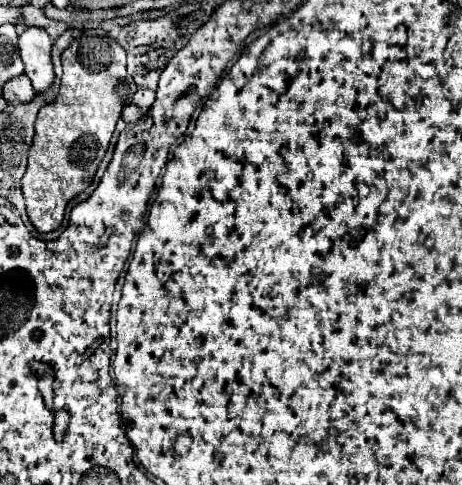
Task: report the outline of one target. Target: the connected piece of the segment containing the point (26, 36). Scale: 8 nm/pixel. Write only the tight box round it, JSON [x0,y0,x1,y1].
[19,28,55,94]

